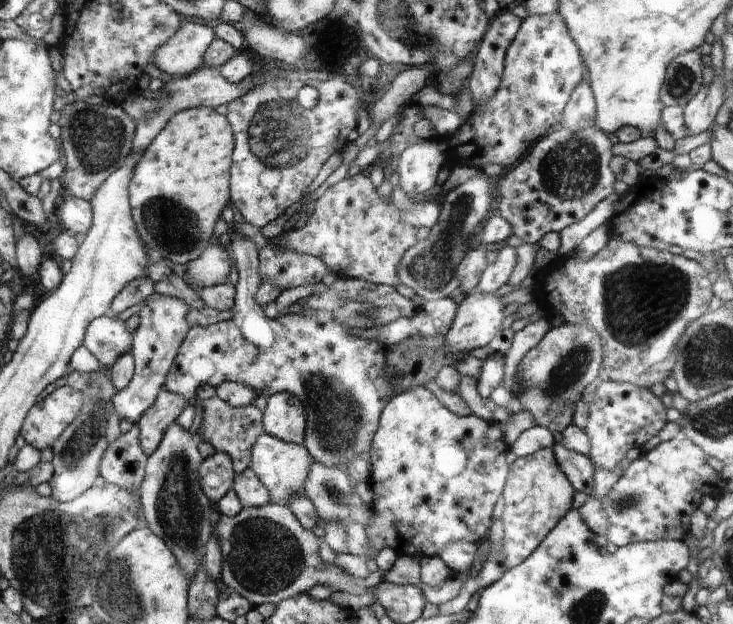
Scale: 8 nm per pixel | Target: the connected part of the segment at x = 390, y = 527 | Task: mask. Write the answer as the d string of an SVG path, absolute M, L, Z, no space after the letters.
M415 386L405 390L403 393L393 396L382 409L378 430L374 433L372 450L372 488L374 488L374 508L373 524L367 526L367 531L371 540L373 551L379 552L389 546L396 552L397 556L408 554L416 557L438 557L440 552L451 542L457 540L471 540L481 542L486 538L492 520L492 508L500 495L503 493L505 482L507 481L509 466L506 463L506 452L510 446L505 441L505 434L502 433L496 422L484 420L476 415L461 417L452 413L440 400L423 386Z

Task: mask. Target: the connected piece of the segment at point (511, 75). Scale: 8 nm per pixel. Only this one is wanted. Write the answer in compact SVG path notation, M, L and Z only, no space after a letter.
M557 12L545 15L529 15L522 20L520 28L510 43L505 54L501 85L477 113L472 112L460 128L449 137L427 140L431 143L418 143L406 147L395 164L398 171L399 185L412 201L422 198L427 189L436 185L438 172L446 166L469 166L484 170L487 164L500 164L506 170L520 162L535 142L549 135L561 126L561 114L572 91L583 81L584 61L580 51L570 36L564 19Z

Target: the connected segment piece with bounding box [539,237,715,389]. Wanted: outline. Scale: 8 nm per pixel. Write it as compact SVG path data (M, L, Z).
M612 237L592 258L578 259L563 256L554 267L539 275L546 292L543 302L555 308L564 322L581 325L586 323L601 338L603 359L598 378L630 383L650 389L672 377L677 361L677 344L686 327L709 310L709 302L715 295L705 268L683 255L668 250L641 247L628 241Z

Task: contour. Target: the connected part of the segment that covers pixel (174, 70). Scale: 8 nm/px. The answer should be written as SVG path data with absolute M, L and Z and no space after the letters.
M183 18L176 34L154 55L154 64L172 77L189 75L204 66L204 53L215 39L213 25Z

